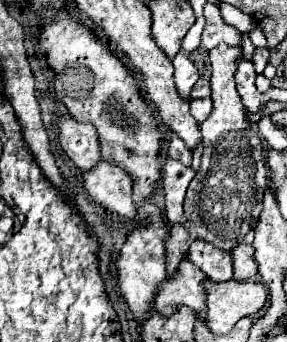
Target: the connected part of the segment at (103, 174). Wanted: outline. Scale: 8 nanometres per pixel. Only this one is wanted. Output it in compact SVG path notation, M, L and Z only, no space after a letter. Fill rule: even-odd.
M100 162L94 170L84 172L84 188L108 210L128 220L136 218L136 206L132 204L132 178L128 178L118 166Z

